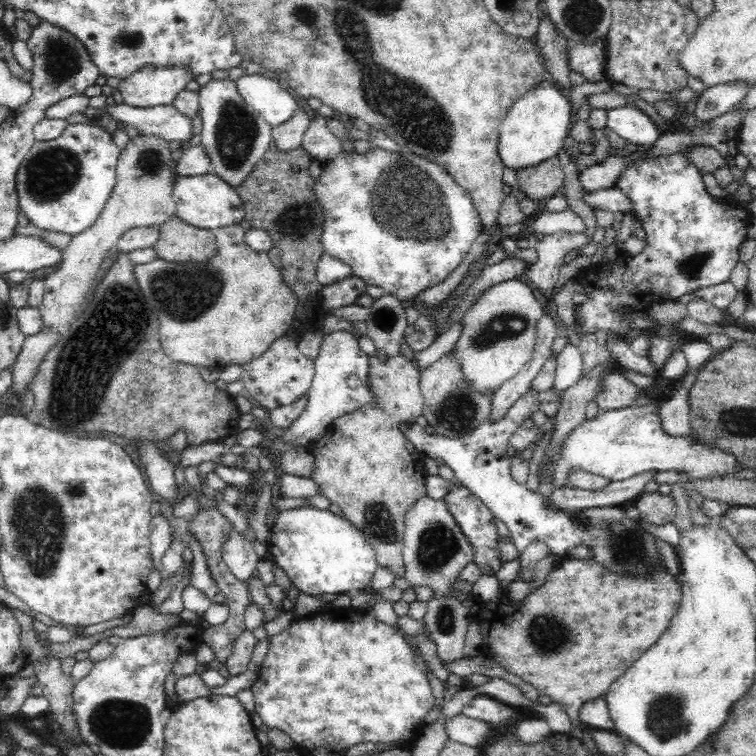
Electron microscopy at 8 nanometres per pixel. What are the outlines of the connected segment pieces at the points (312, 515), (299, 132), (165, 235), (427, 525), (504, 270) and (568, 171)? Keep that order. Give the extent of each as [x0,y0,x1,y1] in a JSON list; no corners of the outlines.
[[266,506,378,598],[272,106,312,152],[152,216,218,264],[404,496,472,664],[452,258,528,322],[558,148,598,240]]

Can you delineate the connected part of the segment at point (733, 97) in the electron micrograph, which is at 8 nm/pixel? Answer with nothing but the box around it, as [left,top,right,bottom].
[692,82,754,122]

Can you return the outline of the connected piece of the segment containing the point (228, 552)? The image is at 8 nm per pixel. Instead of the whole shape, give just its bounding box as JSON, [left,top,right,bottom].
[224,530,260,582]

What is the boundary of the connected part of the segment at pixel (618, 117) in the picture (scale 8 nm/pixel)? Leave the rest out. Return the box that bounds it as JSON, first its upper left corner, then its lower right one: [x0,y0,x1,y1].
[606,106,658,146]

